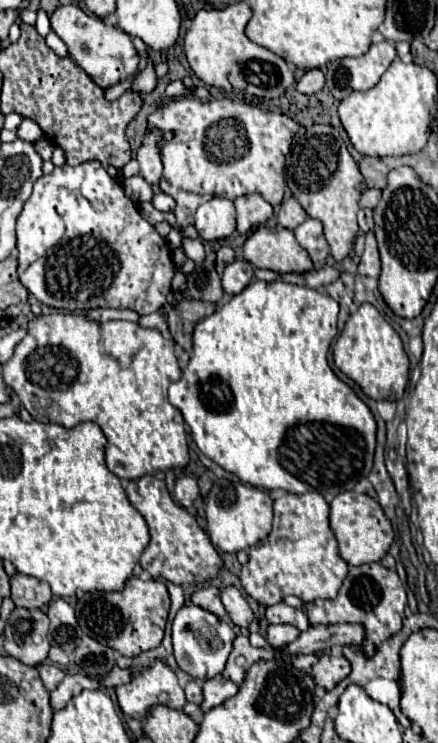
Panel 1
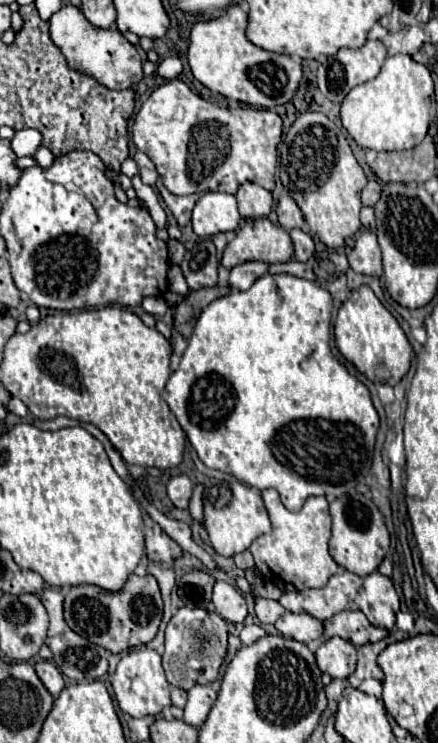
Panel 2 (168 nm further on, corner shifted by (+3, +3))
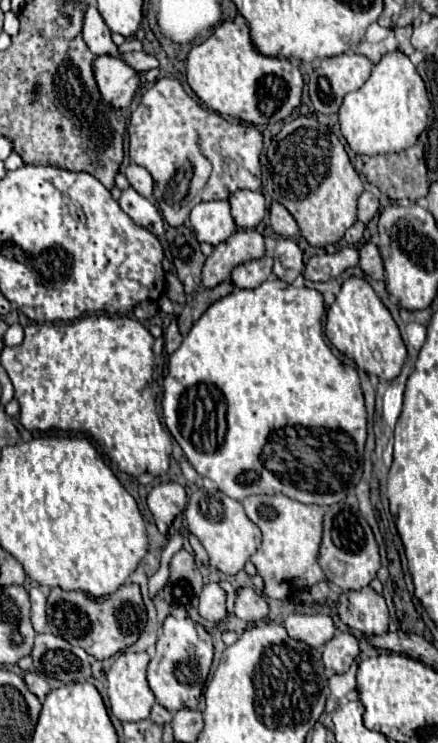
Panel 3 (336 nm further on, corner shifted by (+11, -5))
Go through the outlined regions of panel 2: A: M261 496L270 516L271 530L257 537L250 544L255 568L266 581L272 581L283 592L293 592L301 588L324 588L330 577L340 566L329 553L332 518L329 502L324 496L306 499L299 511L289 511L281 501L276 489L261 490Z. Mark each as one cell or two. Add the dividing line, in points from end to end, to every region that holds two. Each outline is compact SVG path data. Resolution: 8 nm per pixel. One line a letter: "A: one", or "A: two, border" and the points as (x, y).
A: one

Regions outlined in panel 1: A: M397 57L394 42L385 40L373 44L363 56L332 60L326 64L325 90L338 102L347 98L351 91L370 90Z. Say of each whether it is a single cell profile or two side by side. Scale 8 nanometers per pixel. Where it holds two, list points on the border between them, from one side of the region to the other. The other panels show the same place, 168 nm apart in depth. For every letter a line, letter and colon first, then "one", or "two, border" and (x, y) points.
A: one

